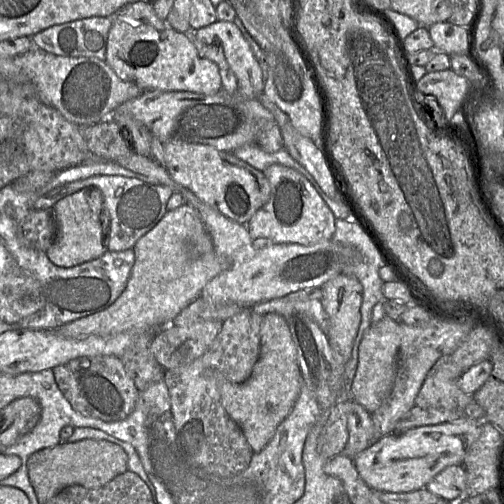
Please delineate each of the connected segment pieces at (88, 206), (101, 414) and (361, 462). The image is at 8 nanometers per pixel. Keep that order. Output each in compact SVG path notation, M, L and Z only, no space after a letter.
M88 187L65 197L52 207L56 236L47 249L46 256L57 266L70 268L100 257L107 251L105 236L109 228L109 217L104 210L103 196L94 187Z
M116 356L79 357L57 365L52 370L64 397L82 415L115 422L125 419L135 407L139 390Z
M463 417L442 424L393 432L377 440L352 460L360 477L373 490L407 493L423 489L448 466L461 465L467 450L479 437L483 421Z

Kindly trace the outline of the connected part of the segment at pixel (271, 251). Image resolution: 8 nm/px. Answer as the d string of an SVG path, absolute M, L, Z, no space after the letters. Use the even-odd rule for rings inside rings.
M133 153L120 157L116 163L133 172L153 178L157 180L157 183L166 185L174 191L180 191L187 204L199 212L211 235L216 253L231 259L230 268L211 279L204 286L200 297L208 297L216 302L236 303L242 307L252 307L260 302L284 297L301 289L321 288L326 282L341 274L346 266L361 259L361 254L357 249L334 240L313 245L270 243L257 248L247 227L226 218L202 202L191 191L177 185L167 169L154 158Z

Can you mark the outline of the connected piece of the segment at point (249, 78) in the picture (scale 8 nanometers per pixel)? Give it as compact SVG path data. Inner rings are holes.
M220 21L194 31L197 40L219 45L236 75L239 93L246 99L257 99L264 89L262 71L249 43L234 22Z

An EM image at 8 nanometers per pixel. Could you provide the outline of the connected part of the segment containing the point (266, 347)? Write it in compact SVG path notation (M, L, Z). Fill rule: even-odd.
M274 312L264 315L262 318L261 328L260 328L260 355L259 355L259 358L256 364L253 367L251 375L245 382L233 383L227 380L225 377L222 377L216 370L208 369L206 371L215 373L215 379L216 379L217 386L220 392L222 405L224 406L228 415L240 426L249 446L251 447L254 453L260 452L271 440L271 438L275 434L275 431L278 425L286 418L286 416L290 413L291 409L293 408L300 394L301 387L303 385L303 378L302 378L301 370L300 370L299 363L298 363L297 351L296 351L293 339L292 339L288 321L283 316L277 313L274 313Z

